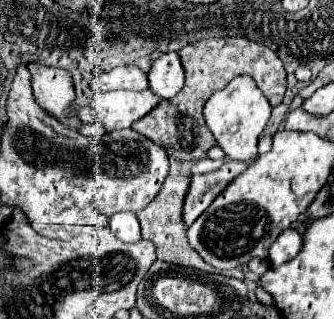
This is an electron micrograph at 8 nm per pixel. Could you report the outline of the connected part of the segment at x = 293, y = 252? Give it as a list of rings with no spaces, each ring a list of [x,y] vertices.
[[[286,229],[286,231],[282,231],[282,235],[278,235],[278,239],[270,245],[268,261],[270,261],[270,265],[288,263],[290,259],[294,259],[294,257],[298,255],[300,249],[302,249],[302,235],[300,235],[296,229]]]

